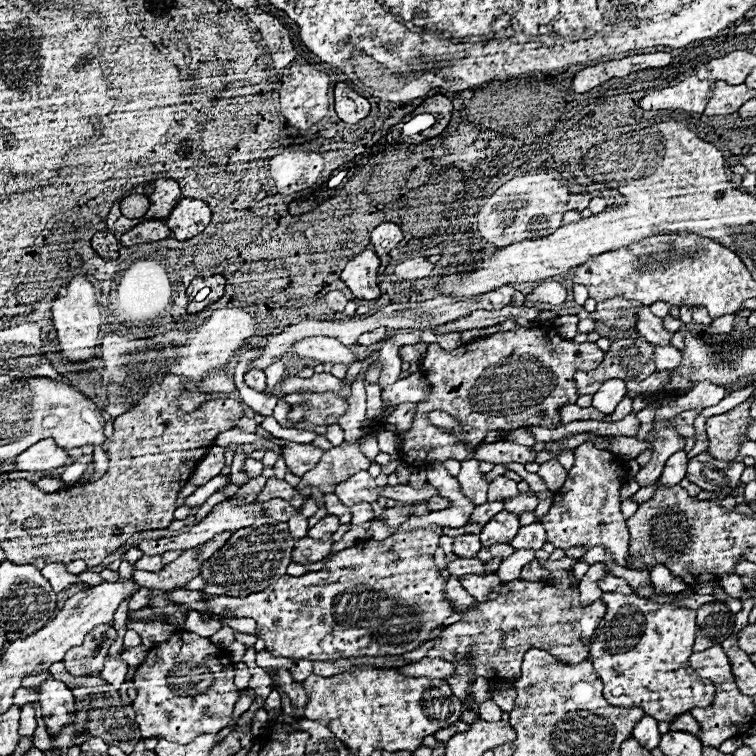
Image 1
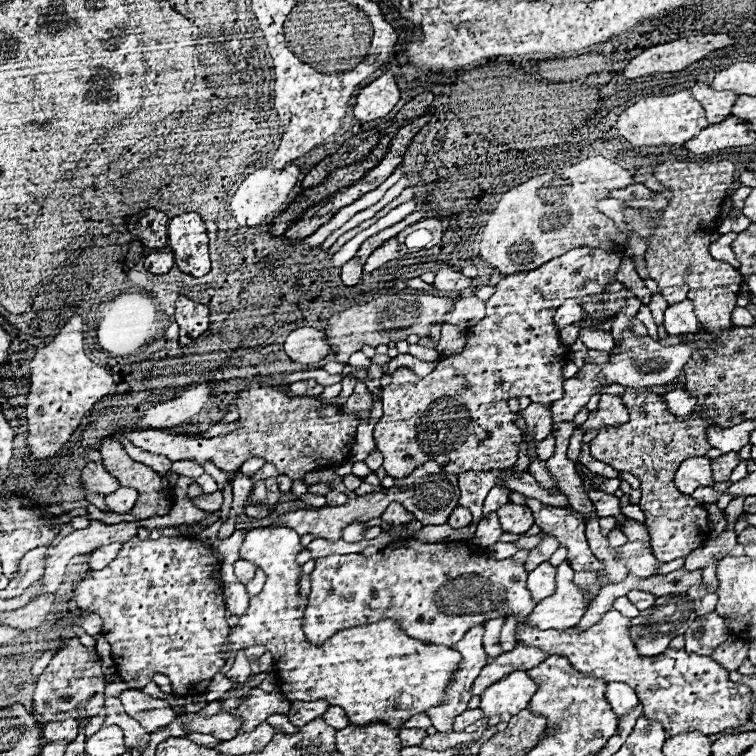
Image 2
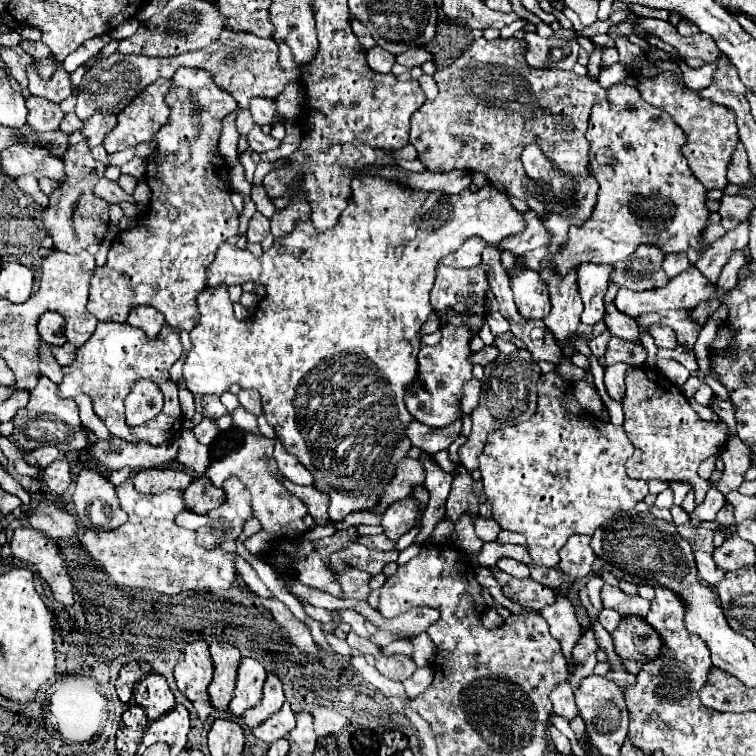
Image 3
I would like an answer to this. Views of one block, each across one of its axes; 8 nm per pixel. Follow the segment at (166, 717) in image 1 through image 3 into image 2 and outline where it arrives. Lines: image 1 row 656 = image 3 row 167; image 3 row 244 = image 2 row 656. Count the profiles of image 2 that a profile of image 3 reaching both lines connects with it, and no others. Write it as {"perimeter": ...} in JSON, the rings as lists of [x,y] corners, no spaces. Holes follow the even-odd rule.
{"perimeter":[[[132,536],[128,542],[122,544],[120,548],[120,554],[114,562],[110,562],[106,568],[102,570],[90,570],[76,586],[74,590],[74,600],[78,604],[78,608],[82,610],[94,610],[96,614],[100,614],[102,618],[102,636],[112,644],[112,658],[114,658],[114,664],[116,664],[116,670],[120,674],[120,678],[124,682],[130,682],[130,680],[140,680],[140,682],[150,682],[154,674],[164,674],[170,678],[172,682],[172,690],[190,690],[190,694],[204,694],[208,684],[198,684],[198,682],[204,682],[204,680],[212,680],[214,674],[224,666],[224,660],[220,658],[220,648],[222,644],[226,642],[228,638],[228,632],[230,628],[226,626],[226,606],[224,606],[224,596],[222,596],[222,590],[224,590],[224,582],[220,578],[220,562],[216,562],[218,558],[212,554],[212,548],[202,542],[202,540],[190,540],[186,536],[164,536],[164,538],[158,538],[158,540],[152,540],[152,538],[138,538],[138,536]]]}

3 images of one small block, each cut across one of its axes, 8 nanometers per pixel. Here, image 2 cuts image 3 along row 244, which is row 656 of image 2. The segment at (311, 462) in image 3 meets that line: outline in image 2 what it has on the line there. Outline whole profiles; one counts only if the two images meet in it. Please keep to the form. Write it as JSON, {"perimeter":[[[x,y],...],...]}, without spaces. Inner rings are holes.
{"perimeter":[[[266,526],[246,532],[240,558],[258,564],[266,572],[266,584],[260,594],[250,598],[248,610],[240,616],[238,626],[230,630],[228,640],[232,648],[230,652],[222,648],[222,658],[230,660],[230,654],[250,646],[266,646],[274,656],[278,690],[290,702],[326,700],[344,708],[350,722],[360,726],[382,720],[392,728],[402,728],[410,716],[438,706],[462,660],[452,648],[418,642],[406,636],[394,620],[340,630],[322,646],[306,640],[302,614],[308,606],[308,596],[302,596],[298,590],[302,566],[296,562],[302,550],[306,548],[300,544],[300,536],[288,526]]]}

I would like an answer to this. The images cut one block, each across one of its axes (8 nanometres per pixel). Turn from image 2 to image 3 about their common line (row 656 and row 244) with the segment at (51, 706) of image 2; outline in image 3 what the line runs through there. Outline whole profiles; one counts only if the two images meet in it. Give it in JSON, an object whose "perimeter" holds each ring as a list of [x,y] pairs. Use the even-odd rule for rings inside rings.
{"perimeter":[[[76,144],[74,148],[68,148],[62,160],[66,166],[66,178],[50,194],[50,202],[42,212],[42,222],[54,242],[54,250],[78,254],[90,244],[100,244],[108,230],[108,204],[94,196],[94,186],[104,176],[106,166],[90,156],[90,148],[86,144]]]}

